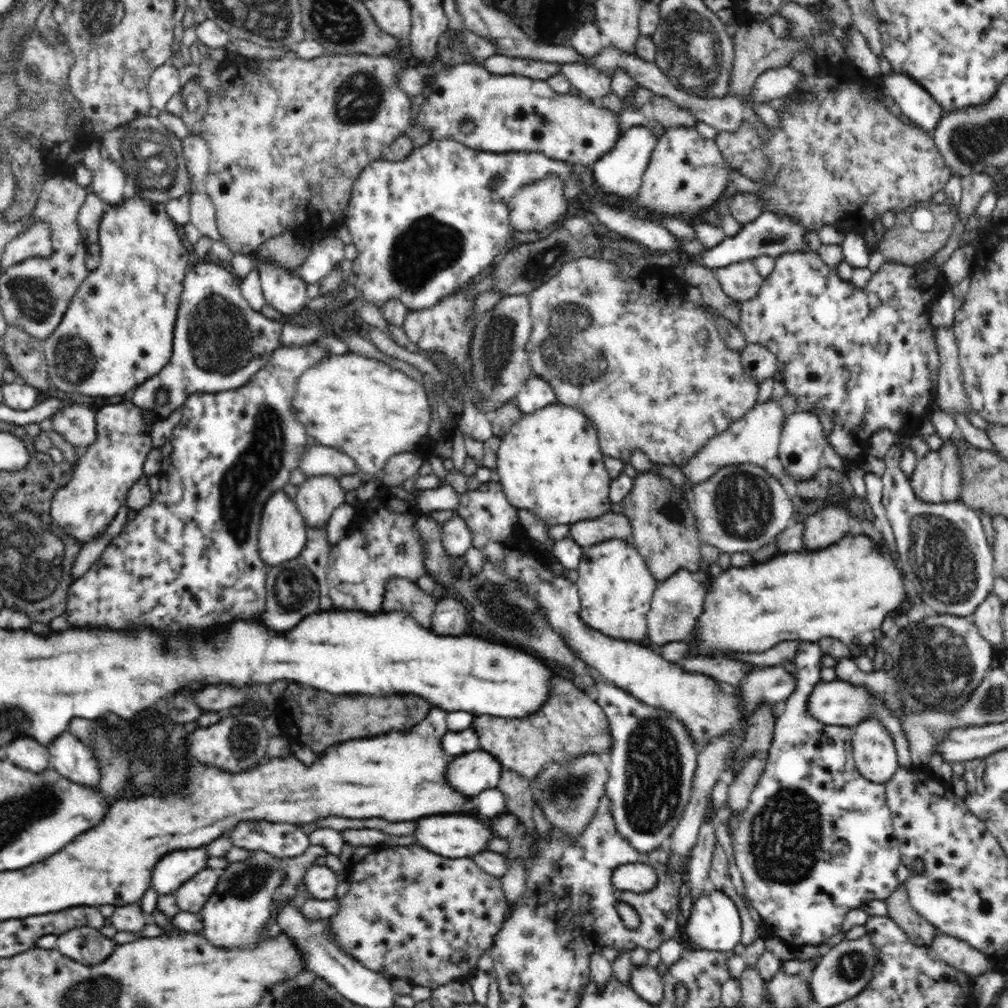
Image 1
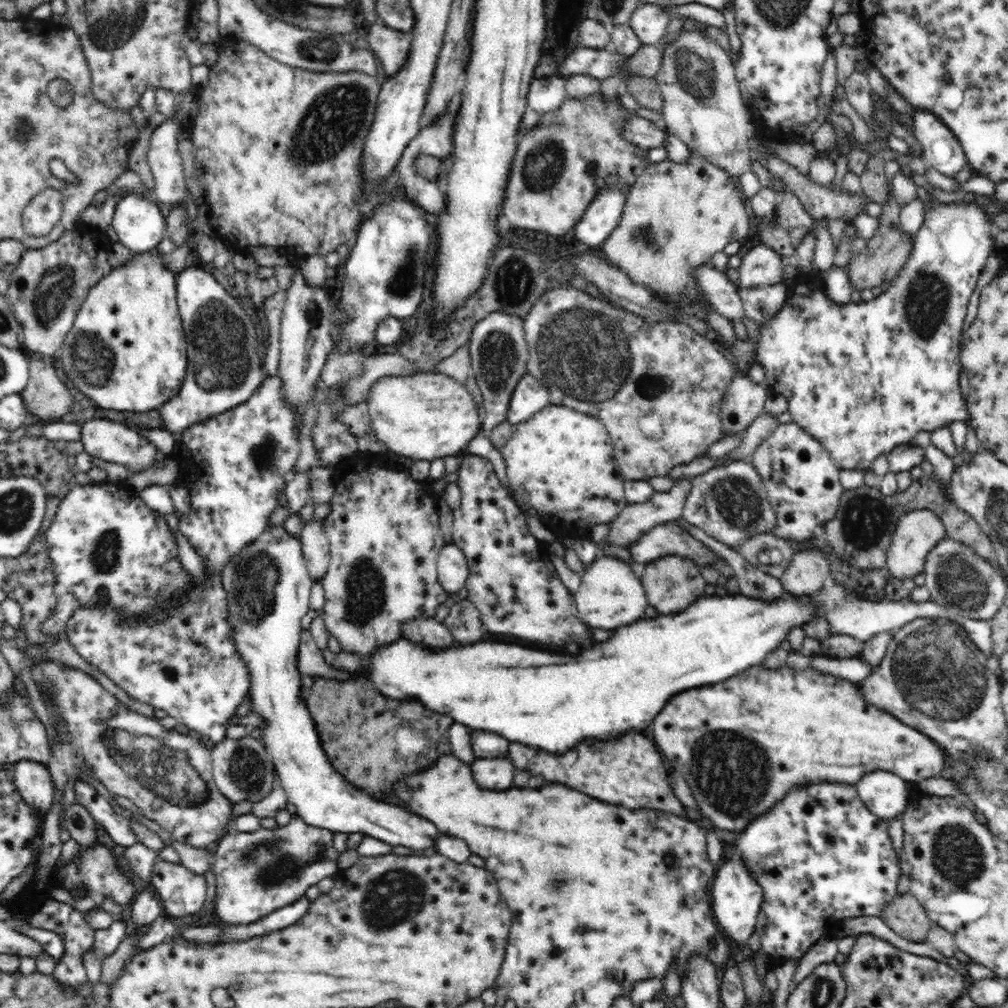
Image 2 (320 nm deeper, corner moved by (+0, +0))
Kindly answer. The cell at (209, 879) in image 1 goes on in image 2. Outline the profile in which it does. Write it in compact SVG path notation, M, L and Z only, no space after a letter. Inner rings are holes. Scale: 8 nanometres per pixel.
M158 860L150 873L150 883L162 900L164 913L172 917L198 912L207 899L204 875L187 870L181 864Z

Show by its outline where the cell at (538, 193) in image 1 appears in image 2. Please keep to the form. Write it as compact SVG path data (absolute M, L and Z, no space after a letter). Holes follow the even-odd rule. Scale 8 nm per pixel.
M600 92L583 99L566 96L556 111L542 116L531 129L524 129L517 137L516 155L512 159L508 184L504 188L501 213L506 216L506 220L518 228L564 236L571 234L588 204L602 188L613 186L629 191L644 168L652 163L647 156L648 150L632 146L619 132L622 120L630 113L636 115L633 110L622 108L617 100L603 100Z

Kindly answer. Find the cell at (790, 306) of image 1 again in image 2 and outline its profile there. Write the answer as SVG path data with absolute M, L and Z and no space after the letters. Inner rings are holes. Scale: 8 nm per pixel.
M932 199L924 203L924 222L913 237L912 250L908 260L891 281L891 286L881 295L868 302L853 303L851 301L844 306L838 306L827 297L825 292L818 290L818 294L814 294L808 288L808 284L802 284L802 286L796 286L790 292L790 296L786 296L784 306L772 316L770 322L758 326L760 339L756 343L755 358L756 363L766 372L765 384L772 386L778 395L786 397L792 421L799 424L808 434L818 440L842 470L871 469L872 462L880 454L887 455L897 446L910 444L912 438L920 430L932 432L936 429L949 427L952 422L966 423L971 419L967 400L964 399L960 388L960 371L963 367L960 359L962 328L964 328L964 318L966 318L966 307L976 284L984 279L989 279L991 276L992 270L988 269L987 262L990 254L996 248L994 244L996 229L992 225L991 214L986 214L984 208L976 205L976 202L958 201L957 203L945 204Z

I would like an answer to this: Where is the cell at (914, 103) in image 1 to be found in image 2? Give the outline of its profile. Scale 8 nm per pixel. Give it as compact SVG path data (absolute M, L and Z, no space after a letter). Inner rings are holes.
M914 110L913 133L922 148L920 155L926 167L932 166L954 178L969 162L954 133L931 111Z

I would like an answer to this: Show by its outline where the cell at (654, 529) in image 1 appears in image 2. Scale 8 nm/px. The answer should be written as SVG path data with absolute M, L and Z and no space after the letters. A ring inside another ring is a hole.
M668 554L646 563L644 575L641 577L648 604L654 606L660 615L680 613L696 602L700 596L705 596L704 588L707 582L703 579L701 567L690 558L682 558L676 554Z

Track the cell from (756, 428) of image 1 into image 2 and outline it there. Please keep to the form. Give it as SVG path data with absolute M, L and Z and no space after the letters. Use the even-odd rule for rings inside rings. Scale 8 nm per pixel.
M682 477L680 480L676 480L675 486L670 491L655 492L646 502L626 505L624 510L610 522L608 534L603 540L604 544L614 544L614 546L628 548L630 544L638 542L648 530L658 526L658 524L680 520L680 518L683 518L684 503L691 490L692 483L690 483L688 477Z

